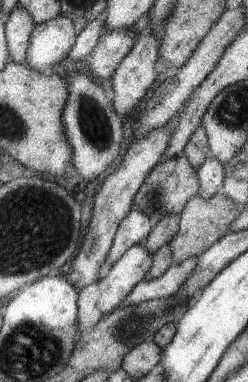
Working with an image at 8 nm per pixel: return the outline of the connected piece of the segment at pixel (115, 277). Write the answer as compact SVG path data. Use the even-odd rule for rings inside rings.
M144 244L130 248L119 262L109 270L101 283L101 298L98 309L103 316L115 312L135 287L146 278L153 266L154 256Z

